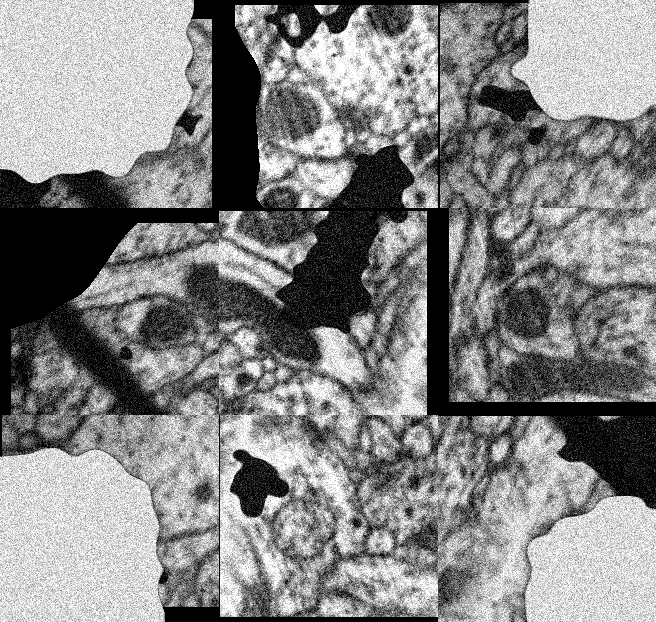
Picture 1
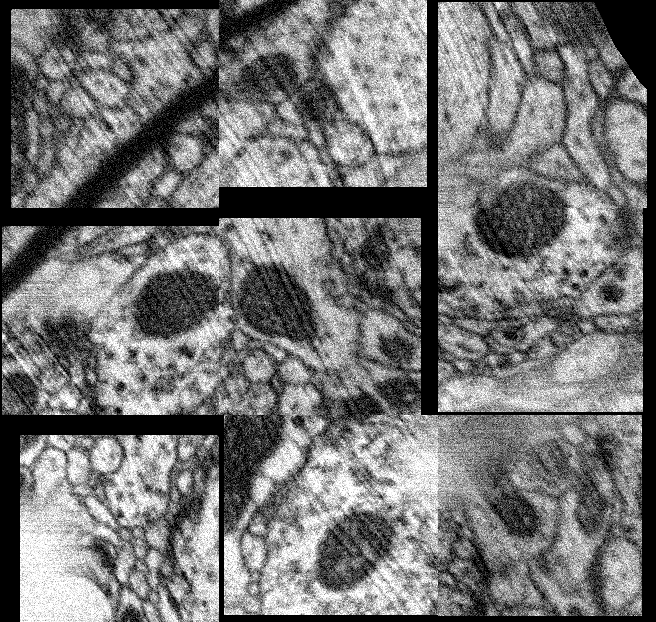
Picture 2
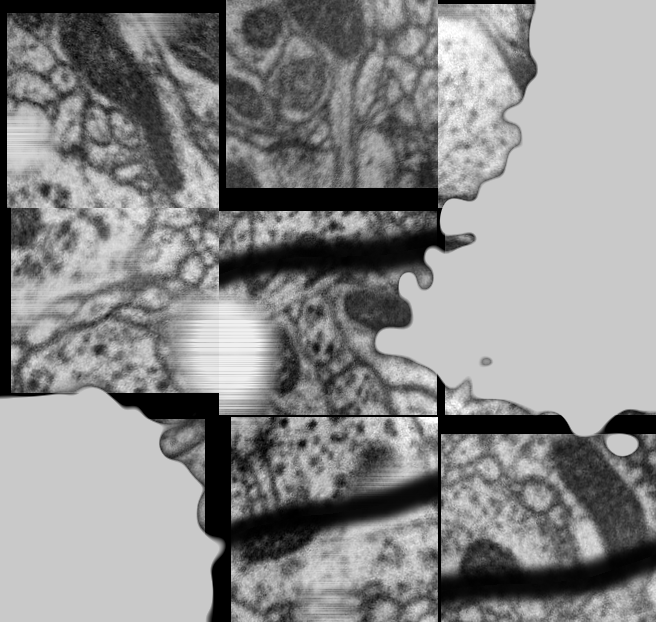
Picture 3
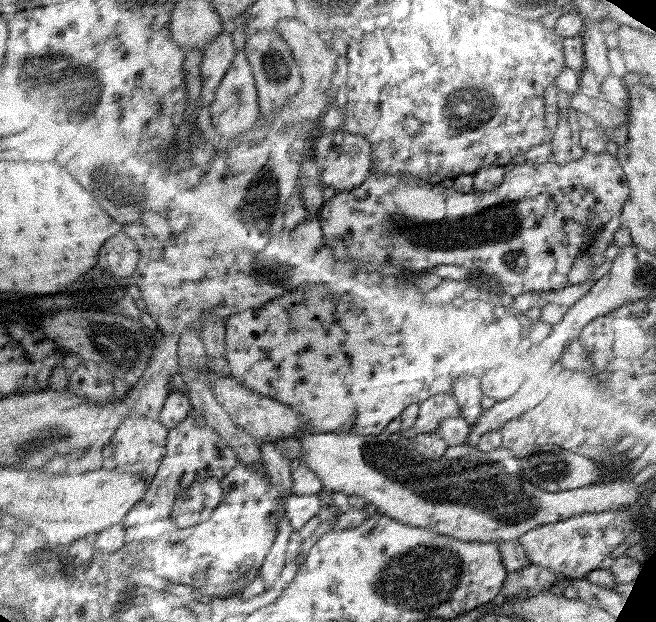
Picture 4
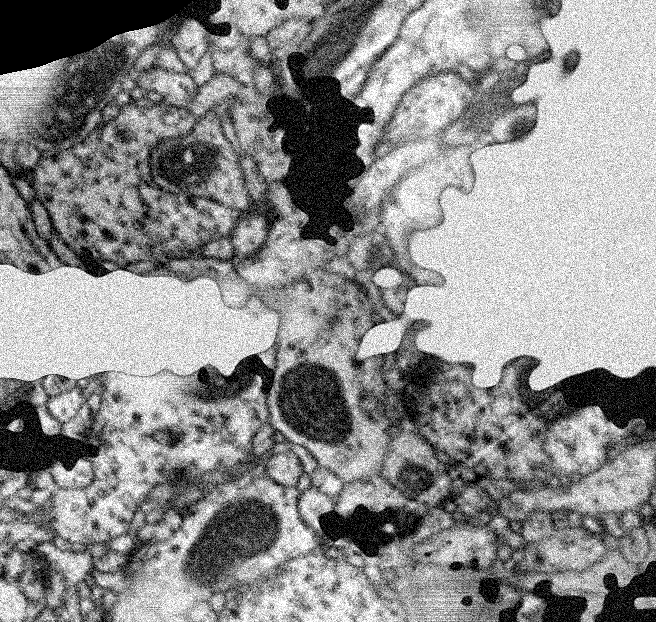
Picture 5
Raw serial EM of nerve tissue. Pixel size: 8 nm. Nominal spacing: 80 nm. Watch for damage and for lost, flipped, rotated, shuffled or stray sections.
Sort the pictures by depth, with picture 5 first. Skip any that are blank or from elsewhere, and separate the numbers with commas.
5, 2, 3, 4, 1

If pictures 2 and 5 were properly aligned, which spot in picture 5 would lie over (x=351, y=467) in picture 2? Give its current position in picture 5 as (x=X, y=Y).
(x=315, y=594)

